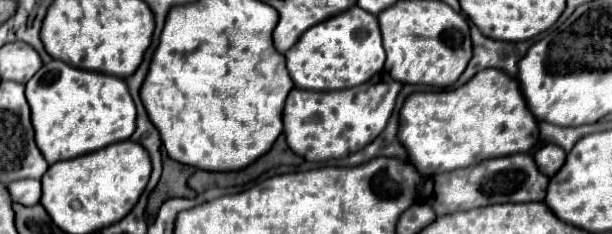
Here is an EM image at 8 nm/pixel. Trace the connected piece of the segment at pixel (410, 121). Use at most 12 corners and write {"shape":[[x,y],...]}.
{"shape":[[486,69],[408,95],[398,141],[428,177],[538,141],[518,81]]}

